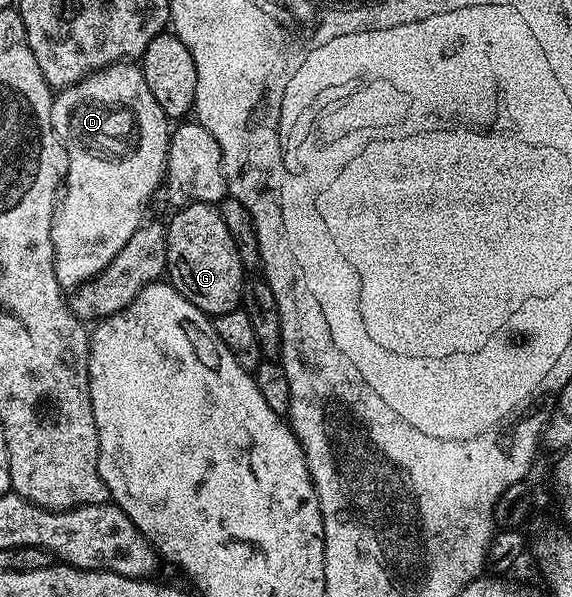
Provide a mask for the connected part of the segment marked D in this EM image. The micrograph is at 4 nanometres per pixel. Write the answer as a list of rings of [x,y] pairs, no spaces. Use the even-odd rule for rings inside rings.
[[[122,62],[101,68],[71,87],[60,89],[53,98],[51,122],[67,150],[69,163],[63,191],[53,213],[51,246],[57,280],[62,289],[72,290],[98,276],[111,258],[127,246],[131,234],[141,227],[145,203],[149,196],[159,192],[165,179],[171,121],[159,110],[159,102],[155,102],[140,67],[133,62]]]

